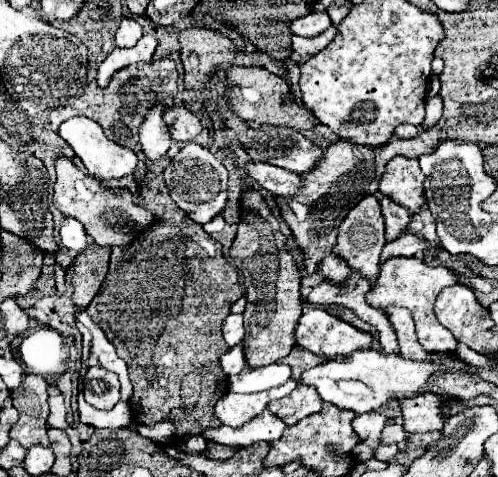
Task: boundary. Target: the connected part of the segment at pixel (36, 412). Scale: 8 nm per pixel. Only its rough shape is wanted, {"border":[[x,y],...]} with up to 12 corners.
{"border":[[28,374],[12,392],[20,412],[10,438],[50,446],[48,384]]}

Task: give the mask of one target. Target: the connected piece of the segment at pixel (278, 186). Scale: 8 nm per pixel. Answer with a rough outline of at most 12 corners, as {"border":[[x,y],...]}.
{"border":[[264,162],[246,172],[274,196],[300,192],[300,174]]}

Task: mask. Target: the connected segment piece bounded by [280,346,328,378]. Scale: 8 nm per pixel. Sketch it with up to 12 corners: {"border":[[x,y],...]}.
{"border":[[294,346],[280,362],[292,368],[292,378],[328,358]]}

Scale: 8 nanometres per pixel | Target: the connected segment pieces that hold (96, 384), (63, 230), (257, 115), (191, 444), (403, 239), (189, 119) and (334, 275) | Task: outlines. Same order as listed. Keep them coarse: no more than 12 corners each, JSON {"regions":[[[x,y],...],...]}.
{"regions":[[[92,366],[84,378],[84,398],[98,410],[120,400],[118,376]],[[74,218],[60,226],[60,240],[74,254],[88,246],[84,226]],[[232,66],[230,108],[256,124],[320,126],[266,68]],[[204,438],[186,440],[186,452],[204,454],[206,440]],[[412,234],[386,242],[380,264],[396,256],[418,256],[428,248]],[[168,108],[170,136],[190,142],[202,132],[200,120],[186,108]],[[334,252],[324,256],[320,272],[326,280],[342,284],[350,274],[348,264]]]}

